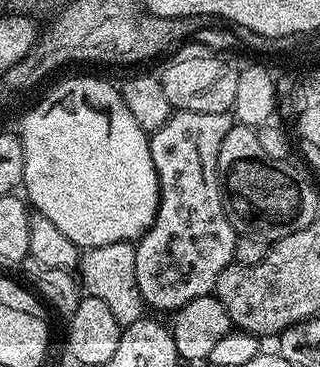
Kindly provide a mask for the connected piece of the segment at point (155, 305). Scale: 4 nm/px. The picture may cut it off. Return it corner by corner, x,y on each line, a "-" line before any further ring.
174,110
170,119
156,131
149,135
150,151
152,152
152,164
158,173
158,214
154,217
154,222
148,227
145,234
137,239
135,250
135,272
136,285
140,290
140,296
143,297
145,305
150,310
167,310
173,312
178,310
184,304
196,300
205,294
213,294
216,280
220,280
220,272
234,262
234,240
236,232
226,215
226,204
222,193
222,183
218,180
218,157
220,156
220,144
224,144
224,136
228,136
232,118
229,113
220,112
188,112
187,110

